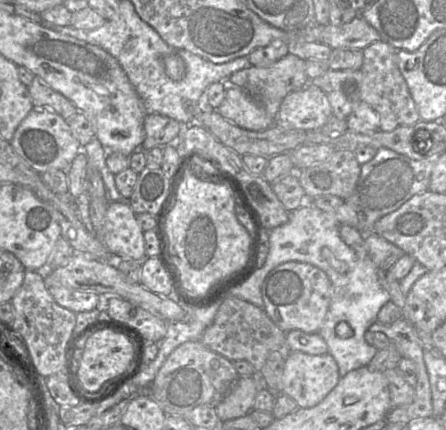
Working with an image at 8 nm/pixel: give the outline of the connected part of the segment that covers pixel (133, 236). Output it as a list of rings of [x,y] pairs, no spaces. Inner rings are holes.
[[[127,200],[109,203],[102,242],[112,255],[120,258],[138,260],[146,256],[144,231]]]

